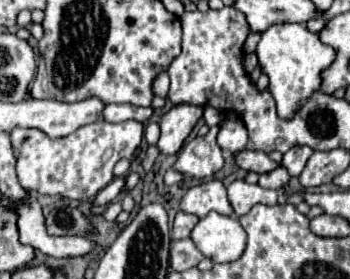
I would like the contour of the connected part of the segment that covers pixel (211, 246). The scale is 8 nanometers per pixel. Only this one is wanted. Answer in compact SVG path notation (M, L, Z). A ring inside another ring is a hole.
M212 211L192 229L192 241L214 263L232 263L246 249L246 231L238 217L224 217Z

